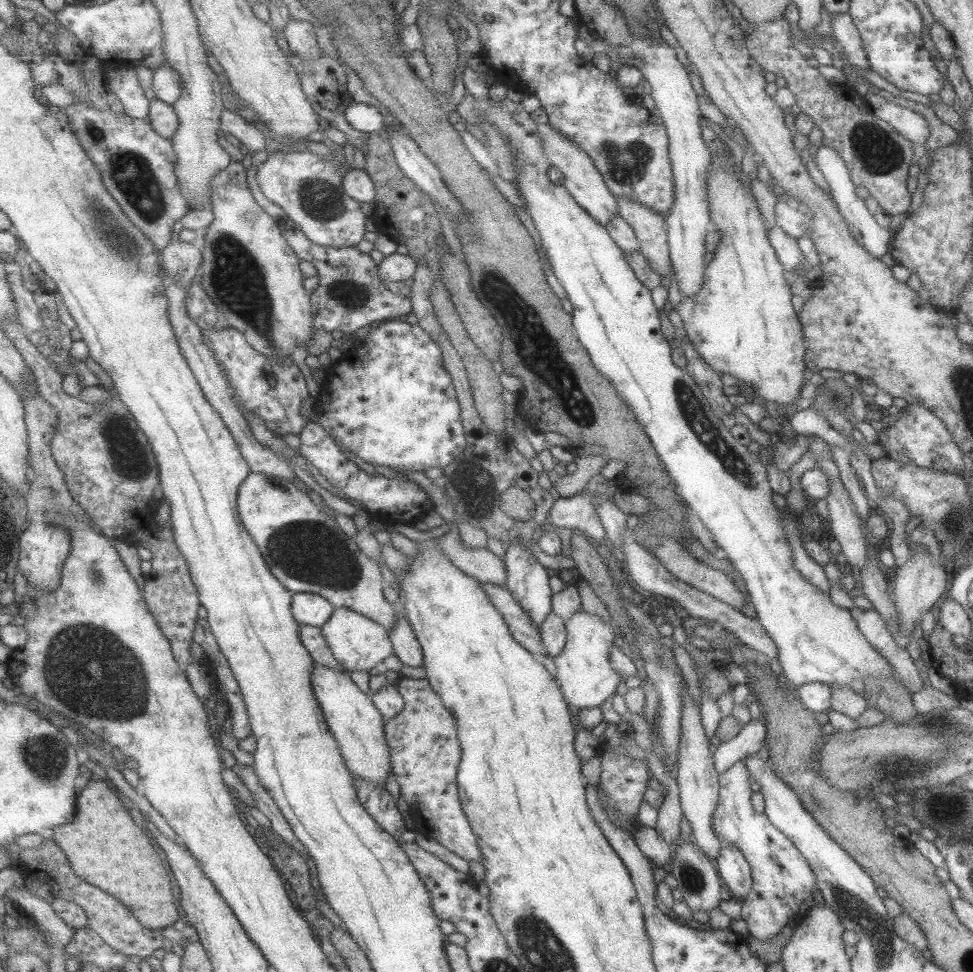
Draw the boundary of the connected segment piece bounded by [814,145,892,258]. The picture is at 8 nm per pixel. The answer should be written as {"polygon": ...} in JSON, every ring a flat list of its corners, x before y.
{"polygon":[[821,145,815,153,814,158,817,167,820,169,820,173,824,175,826,182,830,185,831,195,838,210,844,216,844,221,860,231,859,241,864,245,866,251,876,258,881,258,890,250,892,234,888,231,888,227,880,226,880,223,875,219,875,215,870,213,867,202,856,194,857,187,853,184,849,168,846,167,846,163,840,157,840,153,836,149,828,147,828,145]]}

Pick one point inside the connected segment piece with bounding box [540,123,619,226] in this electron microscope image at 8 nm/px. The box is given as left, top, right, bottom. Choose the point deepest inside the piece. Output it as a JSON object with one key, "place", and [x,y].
{"place":[585,182]}

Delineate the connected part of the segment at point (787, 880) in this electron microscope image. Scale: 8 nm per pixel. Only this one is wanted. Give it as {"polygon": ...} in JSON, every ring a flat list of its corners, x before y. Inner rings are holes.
{"polygon":[[744,759,719,775,719,784,719,804,712,812,712,829,722,846,736,845,744,853,753,878,752,890,742,899,741,918,749,926,749,936,770,940,786,925,799,921,800,905,805,898,812,896,817,884,816,874,802,852,770,822,766,813,754,810,751,802,754,794,752,777]]}

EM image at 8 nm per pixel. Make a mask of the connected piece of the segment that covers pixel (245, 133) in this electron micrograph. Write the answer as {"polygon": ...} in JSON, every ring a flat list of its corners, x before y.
{"polygon":[[232,109,227,110,224,112,223,122,223,130,234,140,246,146,246,149,254,153,268,150,266,134,254,123,243,118,239,112,234,112]]}

